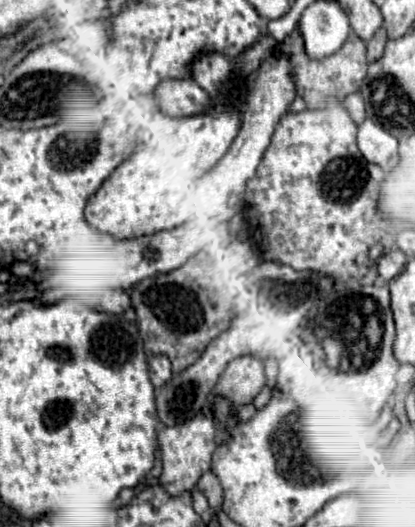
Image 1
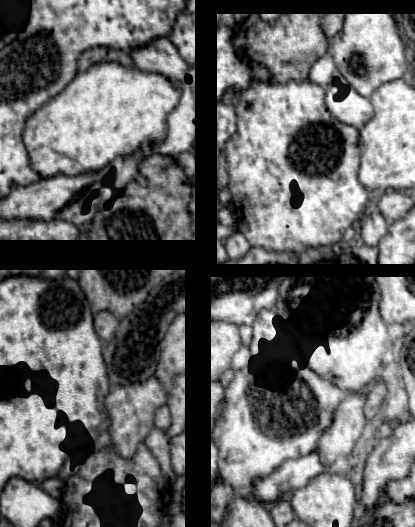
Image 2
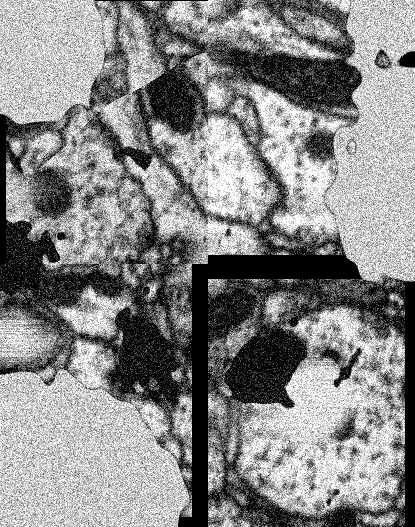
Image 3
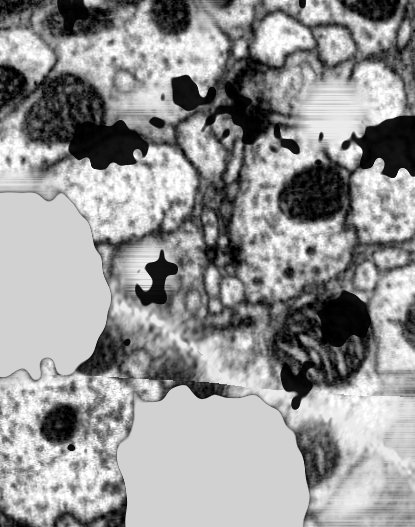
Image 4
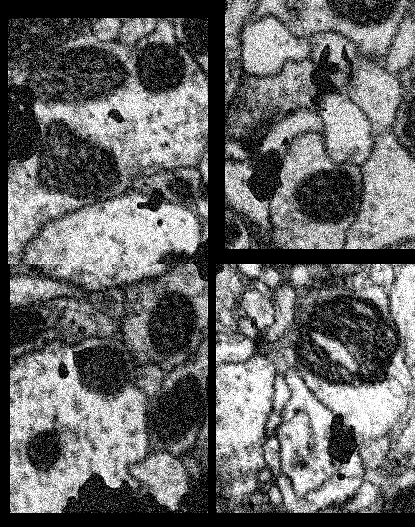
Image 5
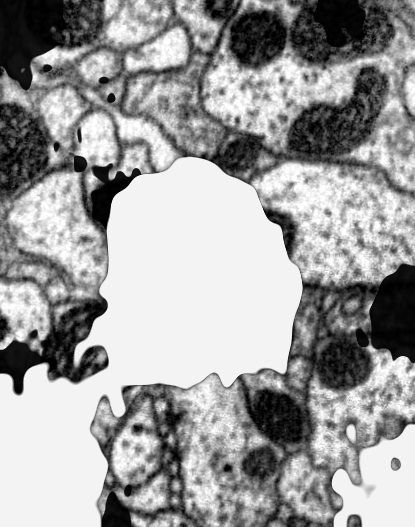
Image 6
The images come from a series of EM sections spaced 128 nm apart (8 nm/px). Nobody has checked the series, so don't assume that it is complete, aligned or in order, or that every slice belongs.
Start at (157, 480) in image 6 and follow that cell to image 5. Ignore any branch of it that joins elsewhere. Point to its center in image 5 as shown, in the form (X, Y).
(340, 488)

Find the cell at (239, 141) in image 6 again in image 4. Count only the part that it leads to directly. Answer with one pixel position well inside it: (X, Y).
(162, 134)

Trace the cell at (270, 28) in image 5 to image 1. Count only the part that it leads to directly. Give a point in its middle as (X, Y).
(324, 26)

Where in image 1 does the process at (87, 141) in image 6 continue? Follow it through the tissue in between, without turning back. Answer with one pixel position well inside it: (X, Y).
(376, 146)

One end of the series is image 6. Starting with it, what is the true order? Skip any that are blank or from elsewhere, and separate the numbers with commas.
6, 5, 4, 2, 1, 3

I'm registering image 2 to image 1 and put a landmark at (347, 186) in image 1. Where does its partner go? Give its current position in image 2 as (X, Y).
(328, 149)

